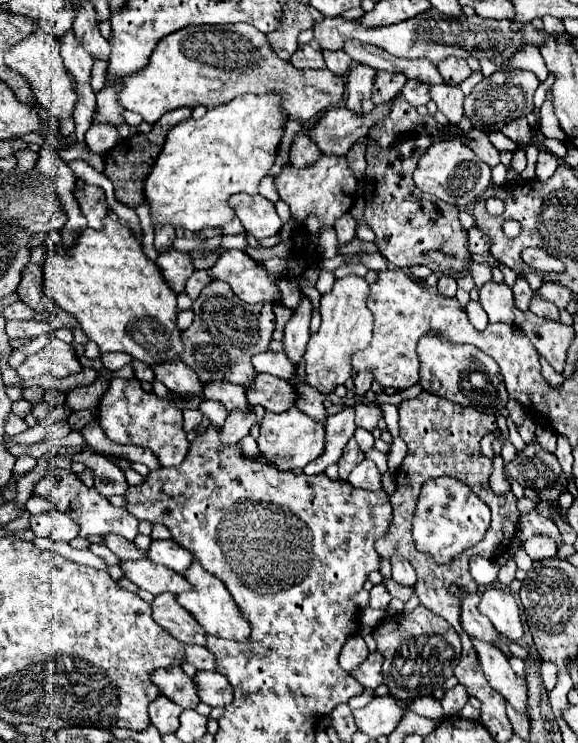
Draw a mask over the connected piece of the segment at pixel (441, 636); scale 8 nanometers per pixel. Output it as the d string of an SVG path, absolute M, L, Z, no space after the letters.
M423 605L411 613L385 617L373 629L373 639L377 651L383 655L383 685L401 701L433 695L435 689L441 689L453 675L455 663L459 663L461 655L461 639L457 631L451 631L451 625L443 617L427 611Z

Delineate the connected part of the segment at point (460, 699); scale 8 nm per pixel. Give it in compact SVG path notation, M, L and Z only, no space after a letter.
M455 685L453 689L445 691L443 699L441 699L441 707L443 707L443 717L451 717L451 715L457 715L463 705L467 703L469 695L467 691L463 689L463 685Z

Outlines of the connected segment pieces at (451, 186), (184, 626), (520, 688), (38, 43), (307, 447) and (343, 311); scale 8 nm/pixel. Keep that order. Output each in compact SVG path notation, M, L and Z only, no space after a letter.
M445 139L445 141L435 141L425 151L425 155L421 155L417 169L413 171L413 179L421 191L427 191L451 205L467 207L467 205L473 205L487 187L491 187L491 167L485 165L461 141Z
M161 593L151 603L153 619L163 629L169 631L175 639L179 639L185 645L203 645L205 643L205 631L203 627L187 613L171 593Z
M471 637L471 643L477 651L479 665L483 667L489 685L499 691L507 699L507 703L511 703L519 713L529 713L525 679L511 669L505 651L495 647L493 643L481 643L481 639L475 637Z
M35 21L37 29L27 35L25 39L21 39L18 43L7 51L5 63L19 71L33 87L35 91L35 99L53 115L59 119L65 119L73 113L75 101L77 101L77 93L73 91L71 79L67 77L67 71L63 67L61 55L59 55L59 41L53 35L53 23L51 21Z
M291 407L291 411L283 411L283 415L275 415L267 411L265 417L261 419L261 433L257 445L263 461L271 463L271 467L279 471L303 469L307 463L311 463L323 453L325 427L321 423L315 423L313 419L309 419L309 415L297 411L295 407Z
M347 275L337 279L333 291L321 297L321 327L311 335L307 353L305 353L305 379L319 393L329 395L337 385L345 383L351 377L351 357L355 351L367 347L373 335L373 315L365 305L369 295L369 285L365 279Z

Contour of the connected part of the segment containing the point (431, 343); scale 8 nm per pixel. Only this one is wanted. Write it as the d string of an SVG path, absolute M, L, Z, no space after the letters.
M425 335L417 343L417 355L419 385L425 391L441 395L463 407L475 407L477 411L493 415L499 415L499 411L507 405L509 397L499 373L499 365L477 347L471 347L467 343L447 343L447 339L439 339L439 335Z

